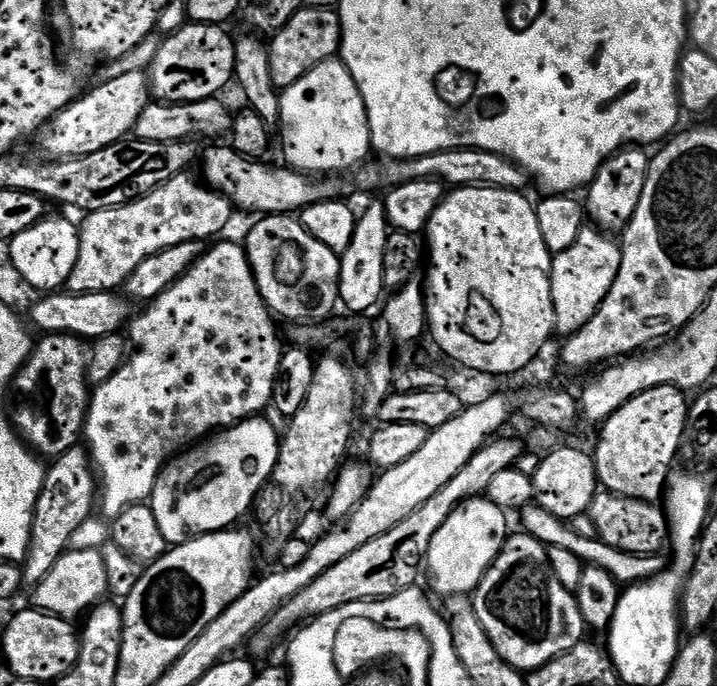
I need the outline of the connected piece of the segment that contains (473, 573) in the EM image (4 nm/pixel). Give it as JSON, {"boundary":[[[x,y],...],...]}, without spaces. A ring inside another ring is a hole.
{"boundary":[[[469,498],[452,511],[442,530],[434,534],[426,561],[427,575],[428,572],[432,575],[432,584],[438,595],[467,597],[475,593],[510,535],[508,516],[505,509],[494,506],[494,502],[487,498]]]}

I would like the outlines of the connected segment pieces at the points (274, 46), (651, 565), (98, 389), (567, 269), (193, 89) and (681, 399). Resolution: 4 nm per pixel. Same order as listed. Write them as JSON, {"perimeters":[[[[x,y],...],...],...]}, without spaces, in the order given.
{"perimeters":[[[[301,7],[299,12],[286,22],[271,37],[268,44],[270,74],[276,87],[283,90],[294,86],[314,66],[333,59],[340,51],[340,14],[336,8]]],[[[533,502],[519,513],[520,524],[527,535],[538,538],[538,542],[547,544],[549,548],[561,548],[570,550],[570,554],[577,556],[585,565],[600,568],[603,572],[609,572],[611,576],[616,577],[623,585],[636,586],[645,580],[653,579],[665,571],[666,560],[663,555],[639,556],[618,550],[606,542],[602,542],[595,535],[583,536],[580,532],[572,529],[571,523],[559,520],[550,510],[542,510],[540,505]]],[[[213,243],[211,245],[213,248],[209,247],[204,255],[198,257],[158,299],[151,301],[145,307],[148,309],[137,320],[135,317],[127,325],[126,340],[130,345],[130,351],[127,353],[124,365],[118,370],[118,374],[114,374],[114,378],[95,385],[91,393],[83,439],[86,441],[88,454],[92,457],[92,466],[98,477],[98,508],[99,511],[105,512],[103,513],[105,517],[115,518],[130,506],[151,501],[156,479],[173,456],[213,435],[214,430],[232,428],[235,424],[241,424],[243,420],[259,417],[271,405],[274,382],[278,378],[278,366],[286,351],[285,345],[280,345],[280,332],[276,329],[277,321],[258,290],[258,282],[252,273],[247,251],[241,245],[239,248],[236,244],[215,244]]],[[[585,226],[574,238],[570,250],[562,250],[552,257],[552,297],[556,315],[556,332],[561,337],[573,336],[582,326],[594,318],[598,306],[610,294],[614,278],[618,278],[618,266],[622,266],[620,244],[609,233],[595,227]]],[[[189,22],[176,32],[169,32],[163,37],[160,49],[152,56],[152,65],[146,68],[148,90],[153,101],[162,104],[185,104],[211,100],[221,95],[227,84],[234,80],[234,46],[235,39],[228,37],[227,27],[218,24],[197,24]]],[[[654,386],[654,390],[646,390],[626,402],[599,429],[600,441],[594,451],[597,481],[622,498],[659,501],[674,471],[672,463],[685,443],[689,407],[689,397],[674,386]]]]}

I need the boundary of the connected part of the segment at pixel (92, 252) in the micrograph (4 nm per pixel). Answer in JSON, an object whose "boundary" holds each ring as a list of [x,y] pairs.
{"boundary":[[[192,174],[170,178],[162,186],[117,208],[87,213],[79,225],[80,253],[68,278],[67,291],[78,294],[116,292],[150,254],[182,246],[182,242],[211,241],[232,220],[234,205]]]}

